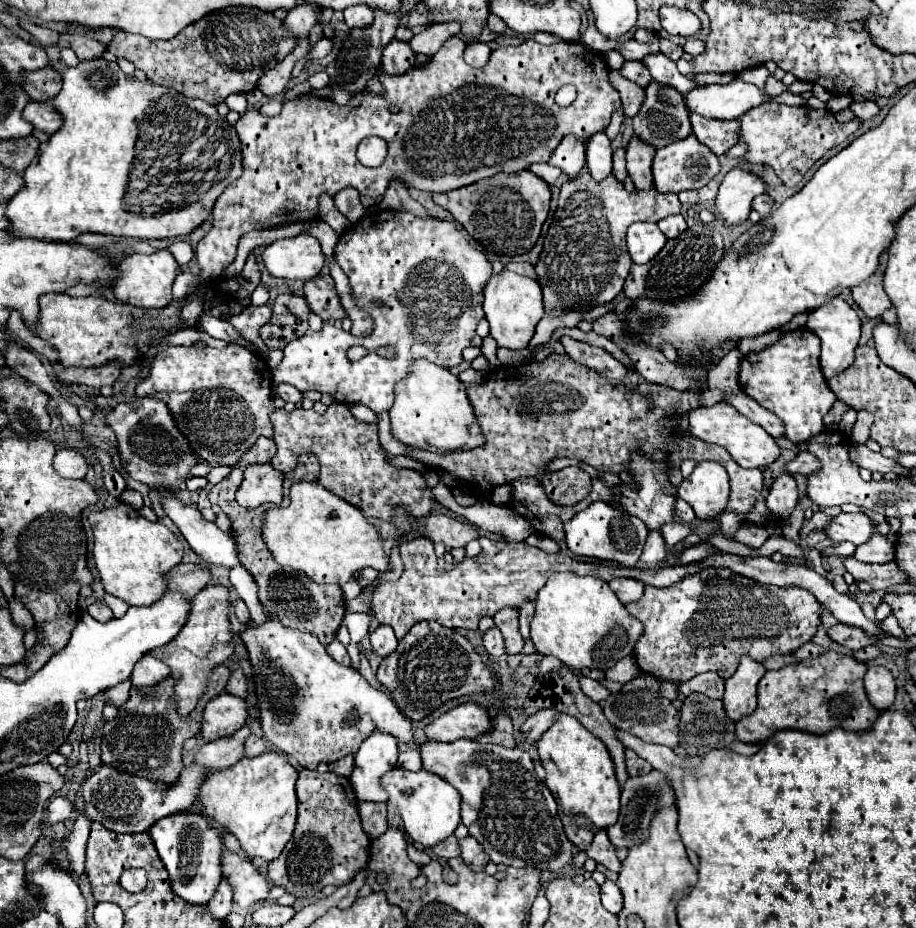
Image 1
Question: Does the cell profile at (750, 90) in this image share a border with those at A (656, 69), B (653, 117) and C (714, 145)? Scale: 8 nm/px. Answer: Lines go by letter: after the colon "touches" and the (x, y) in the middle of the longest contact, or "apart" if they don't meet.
A: touches (692, 90)
B: touches (686, 104)
C: touches (711, 117)

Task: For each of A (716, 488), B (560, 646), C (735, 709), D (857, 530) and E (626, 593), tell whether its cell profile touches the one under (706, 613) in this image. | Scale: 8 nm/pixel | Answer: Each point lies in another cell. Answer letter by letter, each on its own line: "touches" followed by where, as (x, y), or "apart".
A: apart
B: touches (641, 624)
C: touches (738, 663)
D: apart
E: touches (639, 599)

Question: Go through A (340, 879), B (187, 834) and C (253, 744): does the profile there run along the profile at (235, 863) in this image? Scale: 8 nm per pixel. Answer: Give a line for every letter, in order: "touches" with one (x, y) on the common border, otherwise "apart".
A: touches (268, 879)
B: touches (220, 863)
C: apart

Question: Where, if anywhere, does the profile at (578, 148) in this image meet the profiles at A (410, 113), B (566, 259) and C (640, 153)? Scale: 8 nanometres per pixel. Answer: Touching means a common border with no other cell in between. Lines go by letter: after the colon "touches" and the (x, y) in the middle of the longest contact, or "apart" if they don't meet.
A: touches (561, 141)
B: touches (578, 174)
C: apart

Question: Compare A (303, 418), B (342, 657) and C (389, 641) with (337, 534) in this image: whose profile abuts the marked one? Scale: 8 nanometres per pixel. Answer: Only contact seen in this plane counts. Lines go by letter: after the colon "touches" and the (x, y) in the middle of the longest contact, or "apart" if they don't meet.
A: touches (339, 496)
B: apart
C: apart

